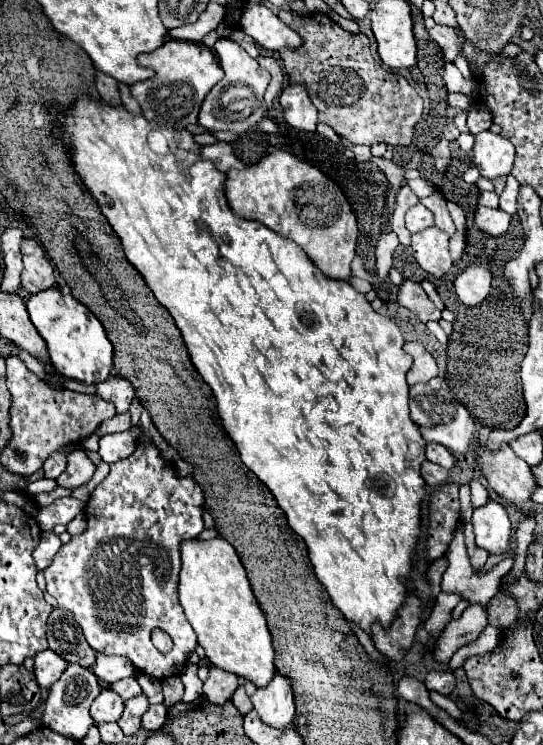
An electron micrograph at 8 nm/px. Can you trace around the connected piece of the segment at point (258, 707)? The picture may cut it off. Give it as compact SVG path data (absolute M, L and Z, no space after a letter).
M276 672L266 688L256 688L256 692L252 694L252 704L262 722L266 722L268 726L284 728L292 724L294 694L290 678Z

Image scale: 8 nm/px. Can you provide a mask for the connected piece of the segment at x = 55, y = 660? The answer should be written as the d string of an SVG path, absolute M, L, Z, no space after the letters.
M42 650L38 652L38 656L34 656L34 674L38 678L40 688L50 688L60 674L64 672L64 668L68 666L66 660L62 660L62 656L58 656L54 650Z

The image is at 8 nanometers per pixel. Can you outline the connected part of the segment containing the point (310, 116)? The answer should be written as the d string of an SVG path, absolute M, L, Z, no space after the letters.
M300 84L284 88L280 94L280 104L284 108L284 120L292 128L304 132L316 132L318 112L306 94L306 88L302 88Z

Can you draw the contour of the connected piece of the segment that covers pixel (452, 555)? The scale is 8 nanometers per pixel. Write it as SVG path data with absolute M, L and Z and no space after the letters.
M462 524L456 526L454 538L448 544L448 550L444 554L448 560L448 568L442 576L442 590L458 592L464 596L466 602L472 602L472 604L474 602L488 604L492 600L492 596L496 594L496 586L498 586L500 578L512 568L514 554L510 554L502 562L498 562L490 572L476 574L470 566L466 548L460 544L464 544L462 542Z

